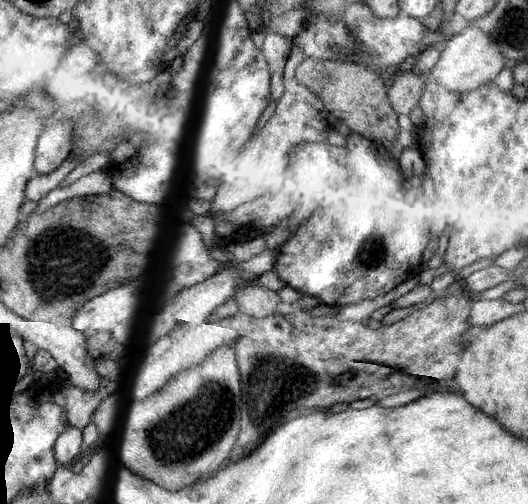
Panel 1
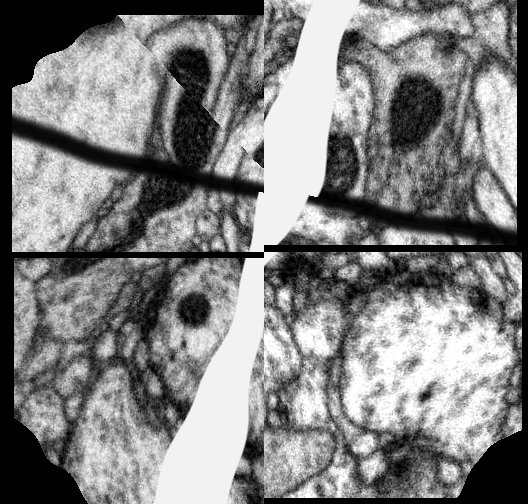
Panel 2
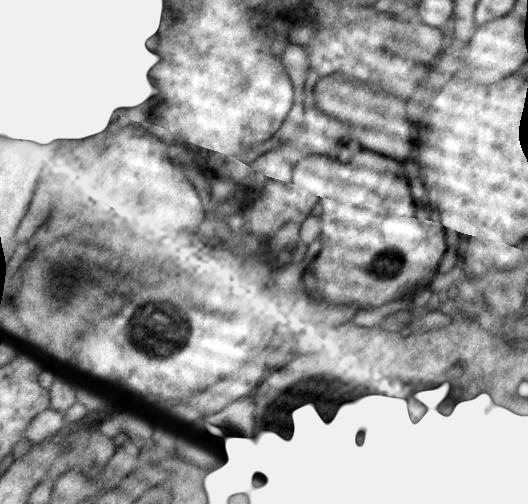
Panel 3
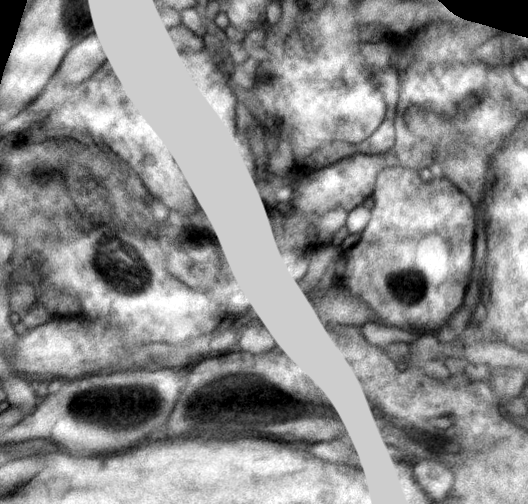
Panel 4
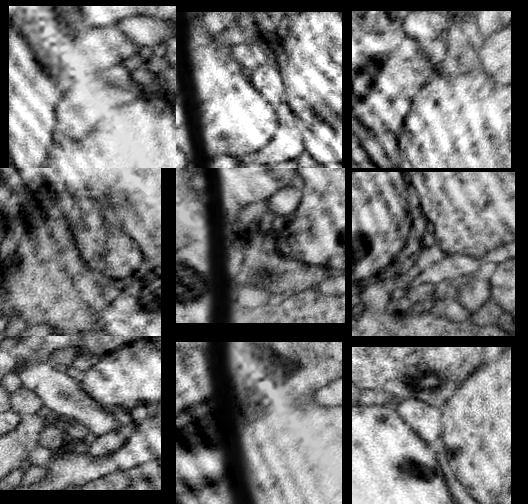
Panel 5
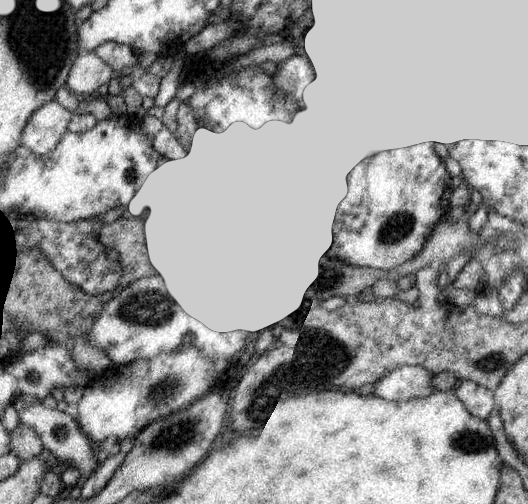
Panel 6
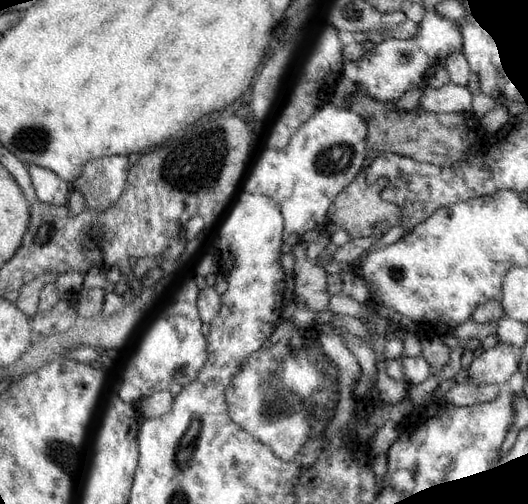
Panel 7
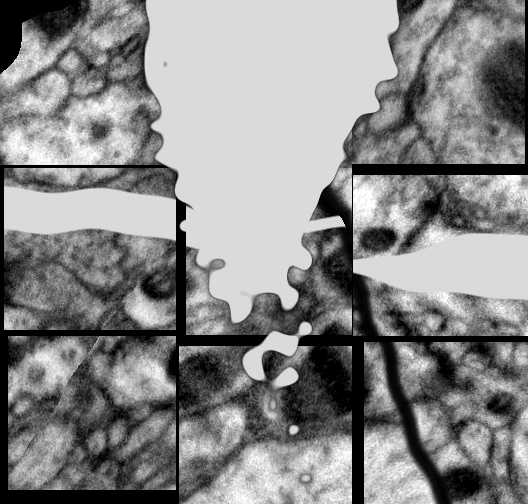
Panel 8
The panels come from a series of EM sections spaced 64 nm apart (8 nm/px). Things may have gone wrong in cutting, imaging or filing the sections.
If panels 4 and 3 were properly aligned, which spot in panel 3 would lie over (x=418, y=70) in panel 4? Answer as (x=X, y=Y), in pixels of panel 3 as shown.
(x=322, y=39)

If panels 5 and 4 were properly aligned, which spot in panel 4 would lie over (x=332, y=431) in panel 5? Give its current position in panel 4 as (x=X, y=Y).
(x=323, y=488)

